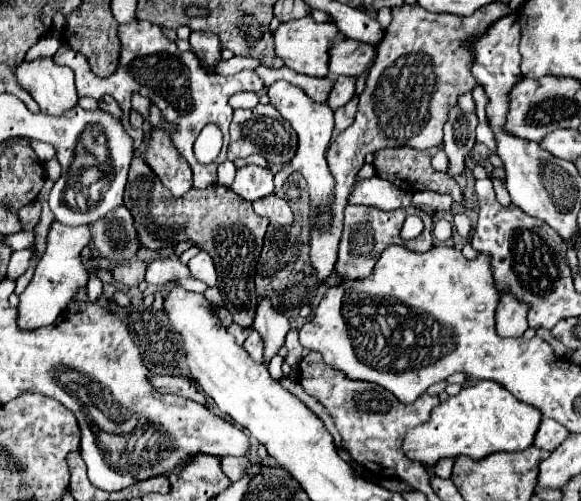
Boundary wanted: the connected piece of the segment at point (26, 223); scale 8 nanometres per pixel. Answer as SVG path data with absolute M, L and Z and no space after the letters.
M35 201L26 205L25 207L22 207L22 209L18 211L18 216L22 225L22 230L33 230L40 219L41 212L42 205L38 201Z

